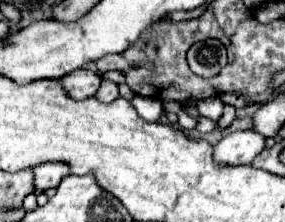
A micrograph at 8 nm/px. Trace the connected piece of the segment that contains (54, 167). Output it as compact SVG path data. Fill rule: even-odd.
M44 162L34 168L34 186L36 192L44 192L48 188L56 188L64 176L70 174L70 166L62 162Z

